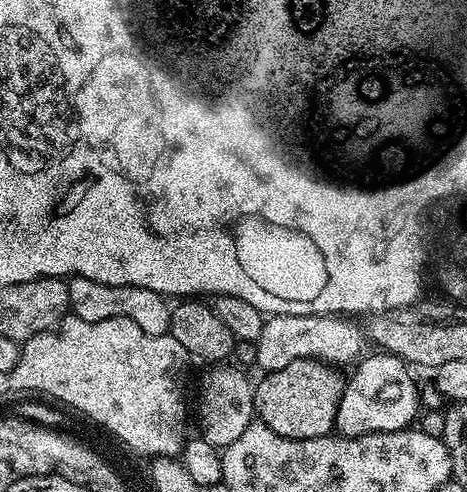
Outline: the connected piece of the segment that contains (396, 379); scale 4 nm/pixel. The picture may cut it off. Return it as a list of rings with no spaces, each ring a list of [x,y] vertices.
[[[377,355],[359,359],[353,369],[355,372],[349,373],[346,389],[336,410],[334,427],[337,435],[363,436],[373,432],[395,432],[415,423],[420,412],[420,388],[418,384],[414,385],[410,377],[411,369],[398,356]]]

